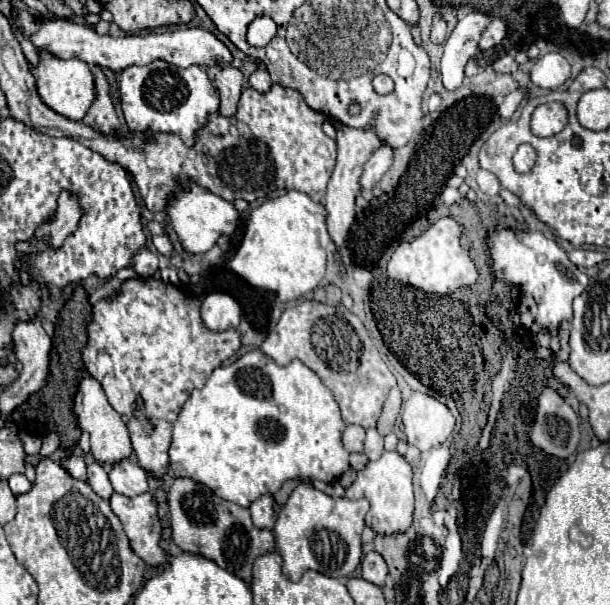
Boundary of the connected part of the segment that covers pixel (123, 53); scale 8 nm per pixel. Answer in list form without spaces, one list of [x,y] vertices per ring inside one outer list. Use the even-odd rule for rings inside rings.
[[[49,20],[49,22],[43,22],[41,30],[31,36],[31,42],[35,44],[37,50],[45,48],[57,58],[77,56],[87,64],[97,64],[111,70],[123,70],[133,64],[145,66],[153,60],[165,60],[179,68],[189,68],[193,64],[215,66],[215,64],[231,62],[233,58],[229,48],[203,28],[183,28],[183,30],[165,32],[165,34],[123,34],[119,38],[113,38],[113,36],[97,34],[95,28],[89,24],[77,24],[73,20]]]

